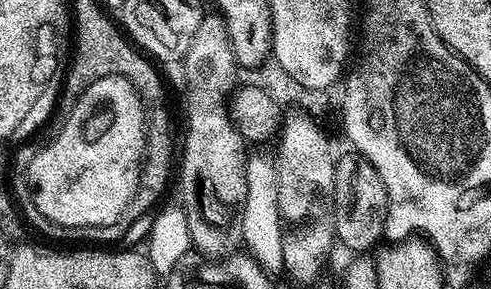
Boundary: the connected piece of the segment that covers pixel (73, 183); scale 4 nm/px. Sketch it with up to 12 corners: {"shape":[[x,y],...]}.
{"shape":[[95,79],[29,161],[35,206],[114,225],[135,195],[147,110]]}

